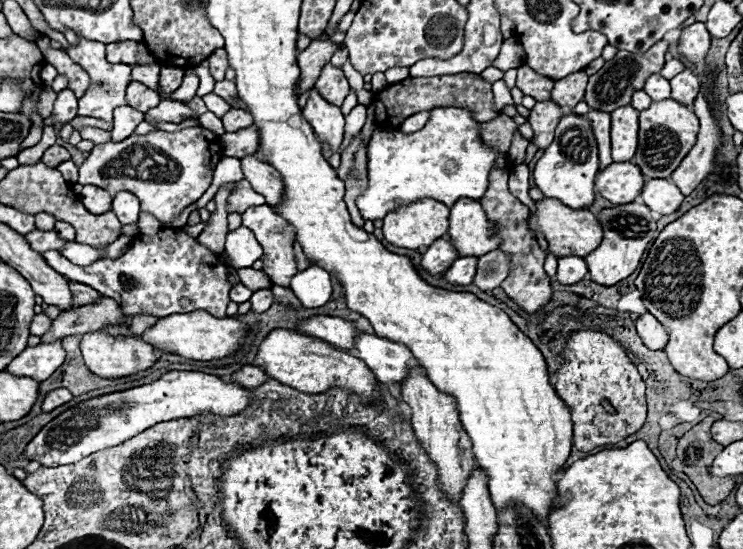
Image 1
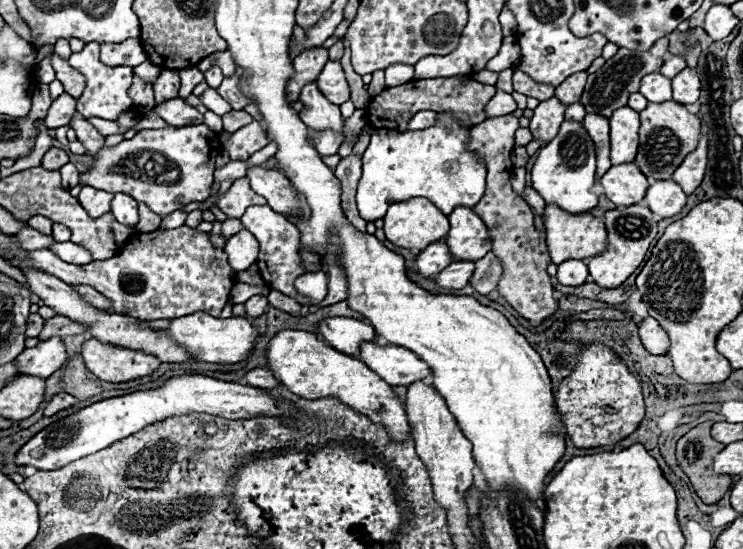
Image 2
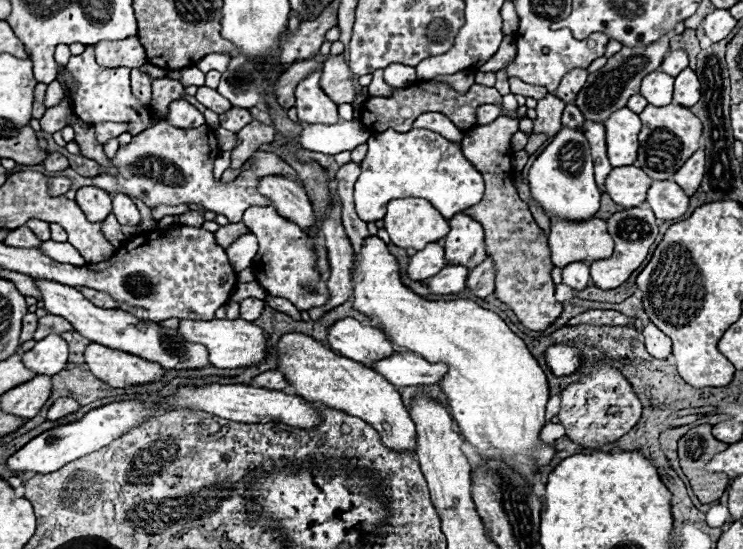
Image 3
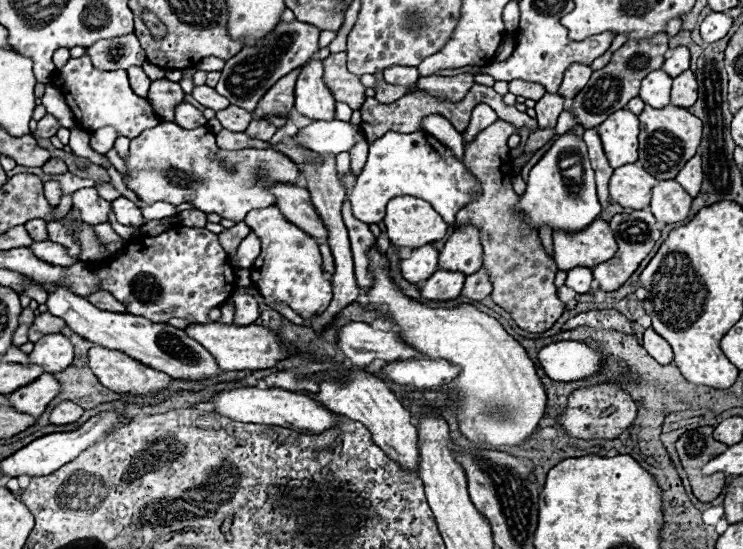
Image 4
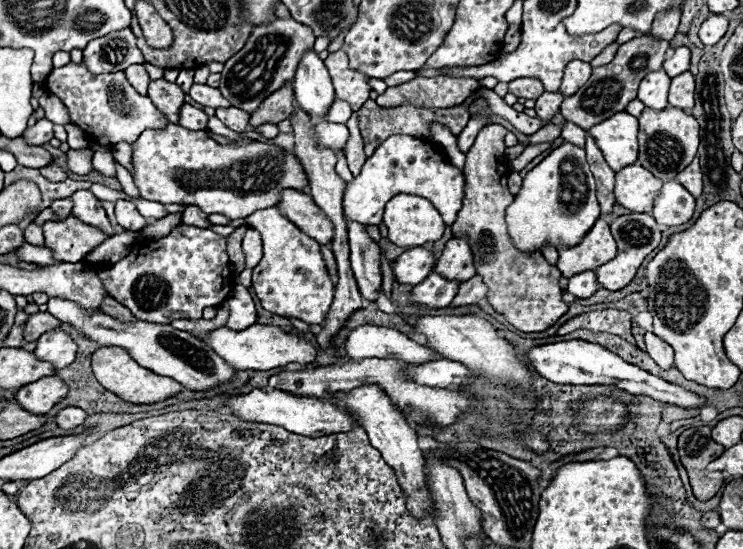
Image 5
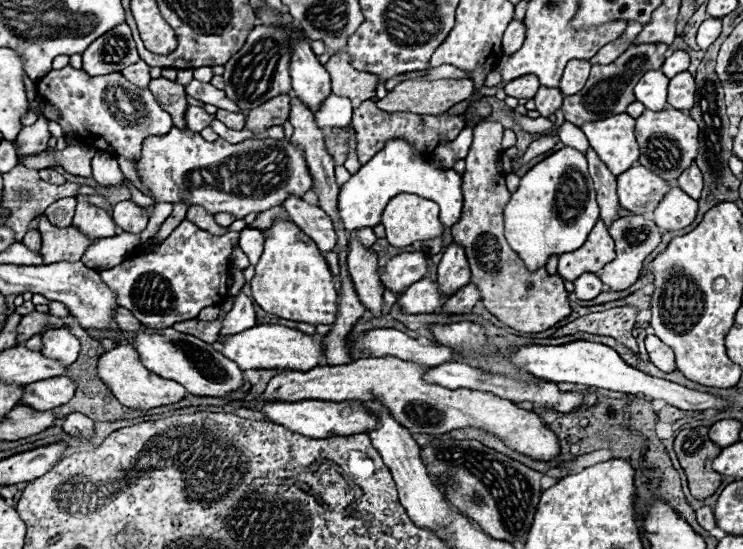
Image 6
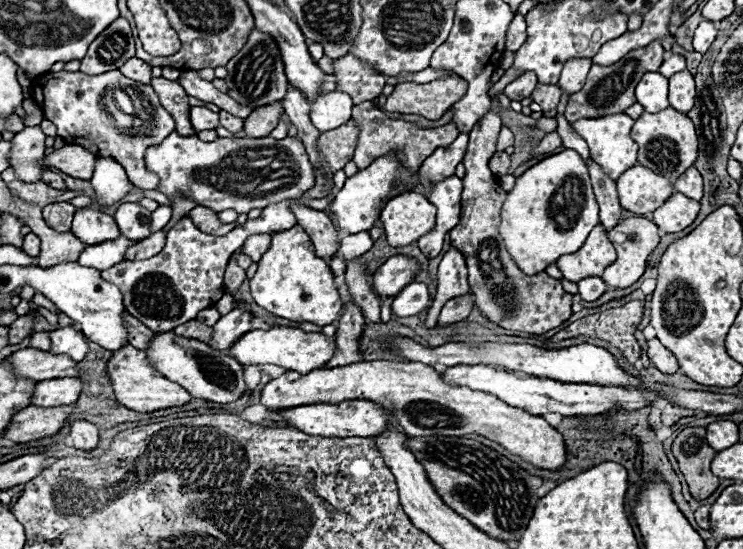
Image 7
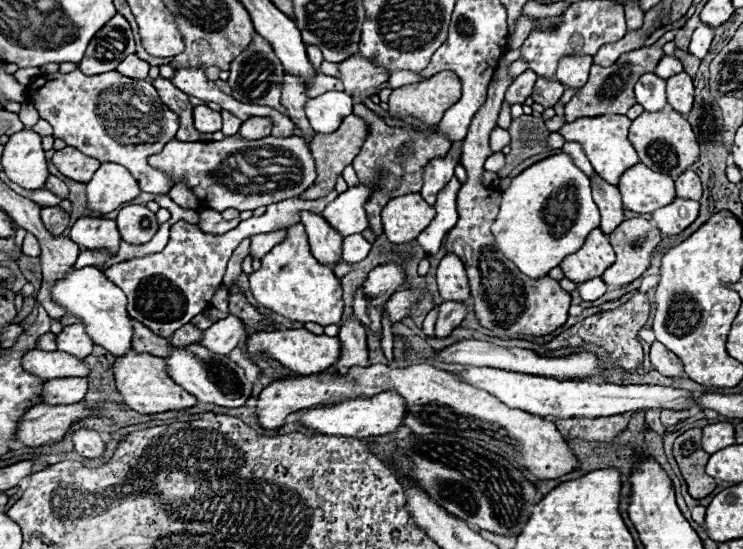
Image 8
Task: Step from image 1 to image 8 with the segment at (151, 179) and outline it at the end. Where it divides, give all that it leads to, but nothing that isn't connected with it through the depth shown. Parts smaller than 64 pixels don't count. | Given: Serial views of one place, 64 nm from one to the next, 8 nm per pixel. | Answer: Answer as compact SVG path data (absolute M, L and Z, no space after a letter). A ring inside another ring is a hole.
M228 136L220 142L178 142L170 140L160 154L150 158L152 166L172 176L174 184L186 180L198 200L212 210L226 208L256 210L288 198L296 198L308 190L316 180L316 162L310 154L308 142L300 136L290 138L262 138L242 140Z

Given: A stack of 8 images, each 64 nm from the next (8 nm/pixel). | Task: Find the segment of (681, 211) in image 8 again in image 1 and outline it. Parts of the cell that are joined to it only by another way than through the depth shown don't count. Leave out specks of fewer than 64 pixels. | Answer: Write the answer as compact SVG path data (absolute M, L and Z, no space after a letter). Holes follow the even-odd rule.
M652 178L646 182L640 198L652 212L668 216L680 208L684 194L674 182L668 182L666 178Z

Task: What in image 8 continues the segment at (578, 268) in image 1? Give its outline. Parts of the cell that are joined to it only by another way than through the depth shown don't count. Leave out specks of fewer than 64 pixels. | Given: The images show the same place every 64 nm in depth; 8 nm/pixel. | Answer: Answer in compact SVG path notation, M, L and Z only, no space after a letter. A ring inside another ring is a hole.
M592 278L592 280L588 280L588 282L578 284L578 292L580 292L582 300L586 300L586 302L598 300L600 296L606 294L606 290L608 290L608 288L606 288L606 284L604 284L602 278Z

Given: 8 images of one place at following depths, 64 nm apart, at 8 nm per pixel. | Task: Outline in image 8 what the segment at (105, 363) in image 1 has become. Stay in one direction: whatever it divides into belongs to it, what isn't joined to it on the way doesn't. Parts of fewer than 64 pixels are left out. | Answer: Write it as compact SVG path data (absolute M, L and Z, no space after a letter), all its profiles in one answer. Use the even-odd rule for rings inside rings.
M130 350L126 356L120 356L114 364L114 376L116 376L116 388L122 394L124 404L128 404L132 410L140 414L162 414L172 410L186 410L196 406L198 402L190 392L186 392L168 376L164 360L152 358L150 354L136 354Z

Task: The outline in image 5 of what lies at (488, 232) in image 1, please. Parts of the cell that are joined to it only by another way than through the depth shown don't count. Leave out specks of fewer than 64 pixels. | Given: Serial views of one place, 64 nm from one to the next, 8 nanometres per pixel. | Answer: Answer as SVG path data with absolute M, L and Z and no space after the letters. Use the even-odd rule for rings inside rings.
M452 238L446 244L440 260L436 262L436 272L440 272L442 278L456 282L466 282L468 278L476 276L472 252L466 238Z

